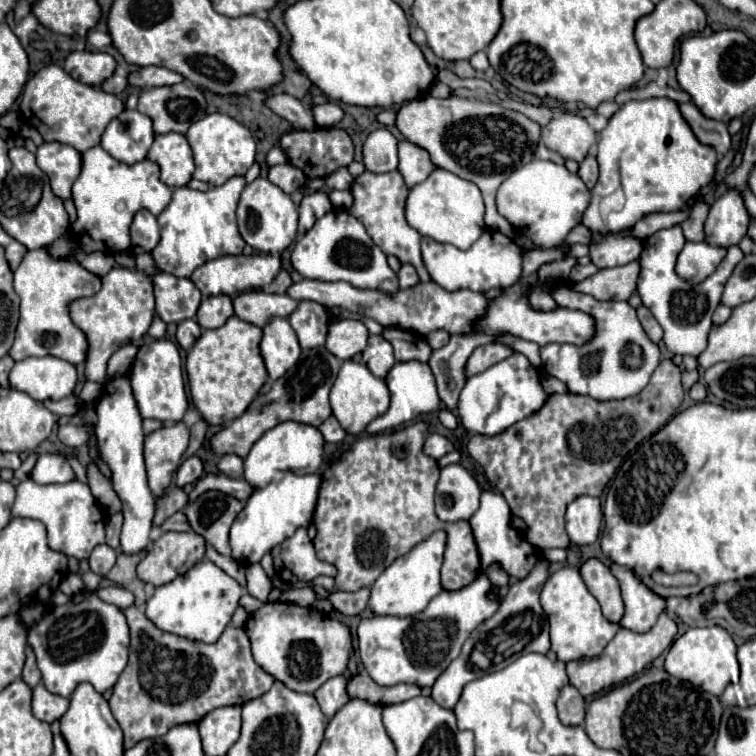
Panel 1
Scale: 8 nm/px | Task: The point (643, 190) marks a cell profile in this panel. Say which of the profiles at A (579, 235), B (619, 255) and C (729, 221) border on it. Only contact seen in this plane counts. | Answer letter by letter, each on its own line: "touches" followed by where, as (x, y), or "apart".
A: touches (586, 227)
B: touches (610, 232)
C: apart

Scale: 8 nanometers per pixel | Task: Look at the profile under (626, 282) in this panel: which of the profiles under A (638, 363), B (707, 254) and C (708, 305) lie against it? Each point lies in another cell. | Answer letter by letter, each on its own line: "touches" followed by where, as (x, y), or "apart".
A: touches (594, 296)
B: apart
C: touches (639, 275)

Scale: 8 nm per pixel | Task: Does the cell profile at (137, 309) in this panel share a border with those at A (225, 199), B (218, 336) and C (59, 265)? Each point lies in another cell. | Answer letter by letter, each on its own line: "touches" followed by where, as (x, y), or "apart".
A: touches (153, 261)
B: apart
C: touches (75, 324)

